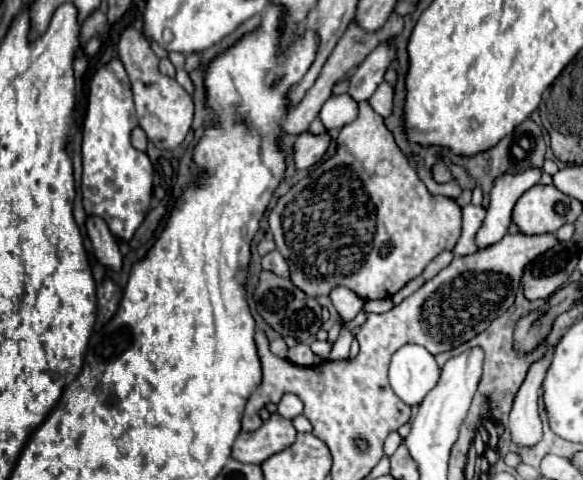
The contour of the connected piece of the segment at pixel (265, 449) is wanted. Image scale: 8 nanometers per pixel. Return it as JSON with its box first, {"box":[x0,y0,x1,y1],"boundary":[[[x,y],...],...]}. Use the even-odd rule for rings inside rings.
{"box":[232,415,296,463],"boundary":[[[272,415],[260,429],[252,433],[240,433],[232,457],[242,463],[264,463],[274,453],[286,449],[296,439],[296,429],[290,419]]]}

